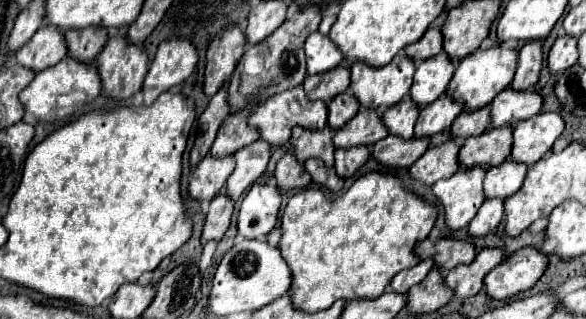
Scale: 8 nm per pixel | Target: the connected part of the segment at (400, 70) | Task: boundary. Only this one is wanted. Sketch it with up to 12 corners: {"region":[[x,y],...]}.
{"region":[[399,53],[383,69],[351,65],[363,107],[391,107],[409,93],[415,63]]}

